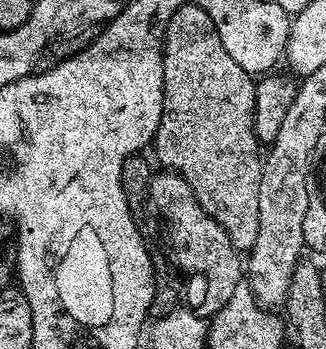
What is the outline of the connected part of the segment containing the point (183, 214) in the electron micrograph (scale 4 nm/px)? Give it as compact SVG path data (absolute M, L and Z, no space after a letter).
M160 170L149 182L147 207L156 211L156 224L172 260L188 275L186 304L198 316L211 318L230 302L234 286L242 283L242 256L230 242L226 230L194 198L194 190L176 172Z

